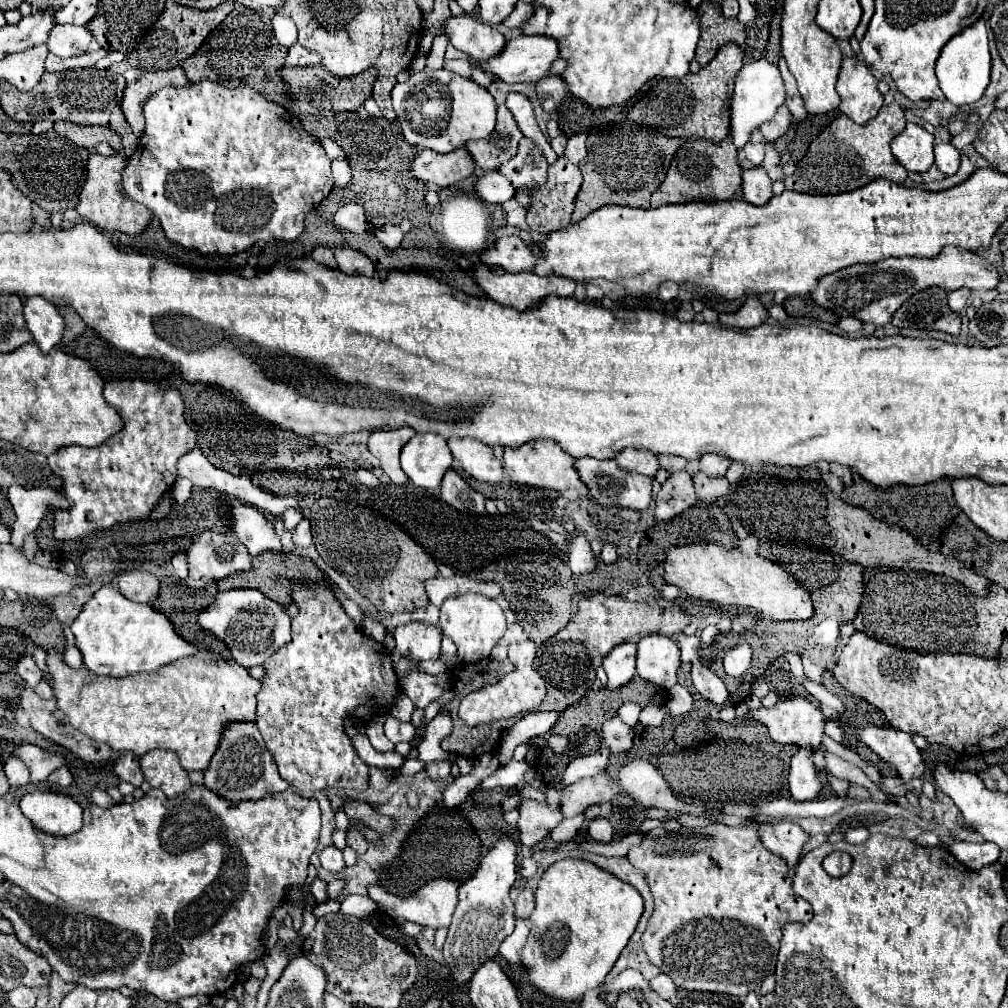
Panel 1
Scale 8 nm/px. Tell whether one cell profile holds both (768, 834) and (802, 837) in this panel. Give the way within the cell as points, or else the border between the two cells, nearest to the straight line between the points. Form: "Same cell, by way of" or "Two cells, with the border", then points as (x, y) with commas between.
Same cell, by way of (771, 840), (789, 846)

